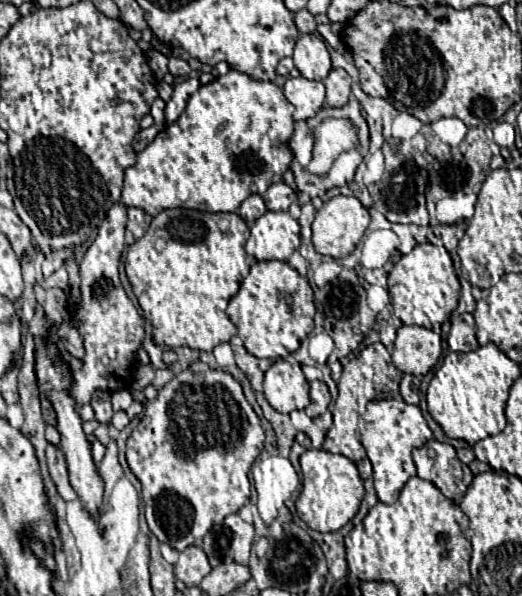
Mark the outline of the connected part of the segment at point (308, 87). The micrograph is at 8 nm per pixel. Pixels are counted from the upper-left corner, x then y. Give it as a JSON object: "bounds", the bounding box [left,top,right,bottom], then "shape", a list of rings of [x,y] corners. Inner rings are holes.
{"bounds":[284,77,324,121],"shape":[[[290,77],[284,83],[286,99],[296,107],[294,119],[306,121],[318,113],[324,105],[324,85],[320,81],[310,81],[304,77]]]}

